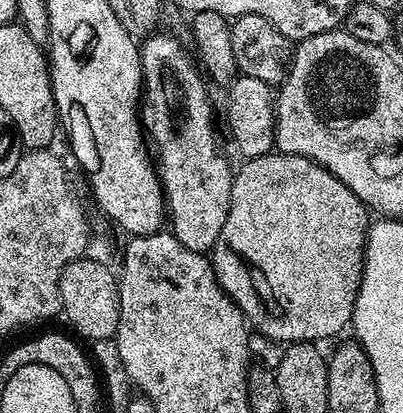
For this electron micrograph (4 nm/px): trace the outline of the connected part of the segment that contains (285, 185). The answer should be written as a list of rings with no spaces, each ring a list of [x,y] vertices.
[[[269,153],[262,157],[244,159],[241,167],[235,168],[232,176],[232,192],[230,193],[230,209],[226,213],[226,225],[222,225],[222,233],[218,233],[218,241],[211,252],[212,268],[216,271],[216,279],[220,288],[236,302],[240,312],[253,332],[264,335],[276,345],[290,343],[315,343],[320,339],[332,339],[340,330],[347,328],[352,322],[354,301],[358,297],[358,289],[364,272],[364,246],[368,240],[370,212],[357,195],[350,193],[334,173],[327,171],[322,165],[297,155]]]

